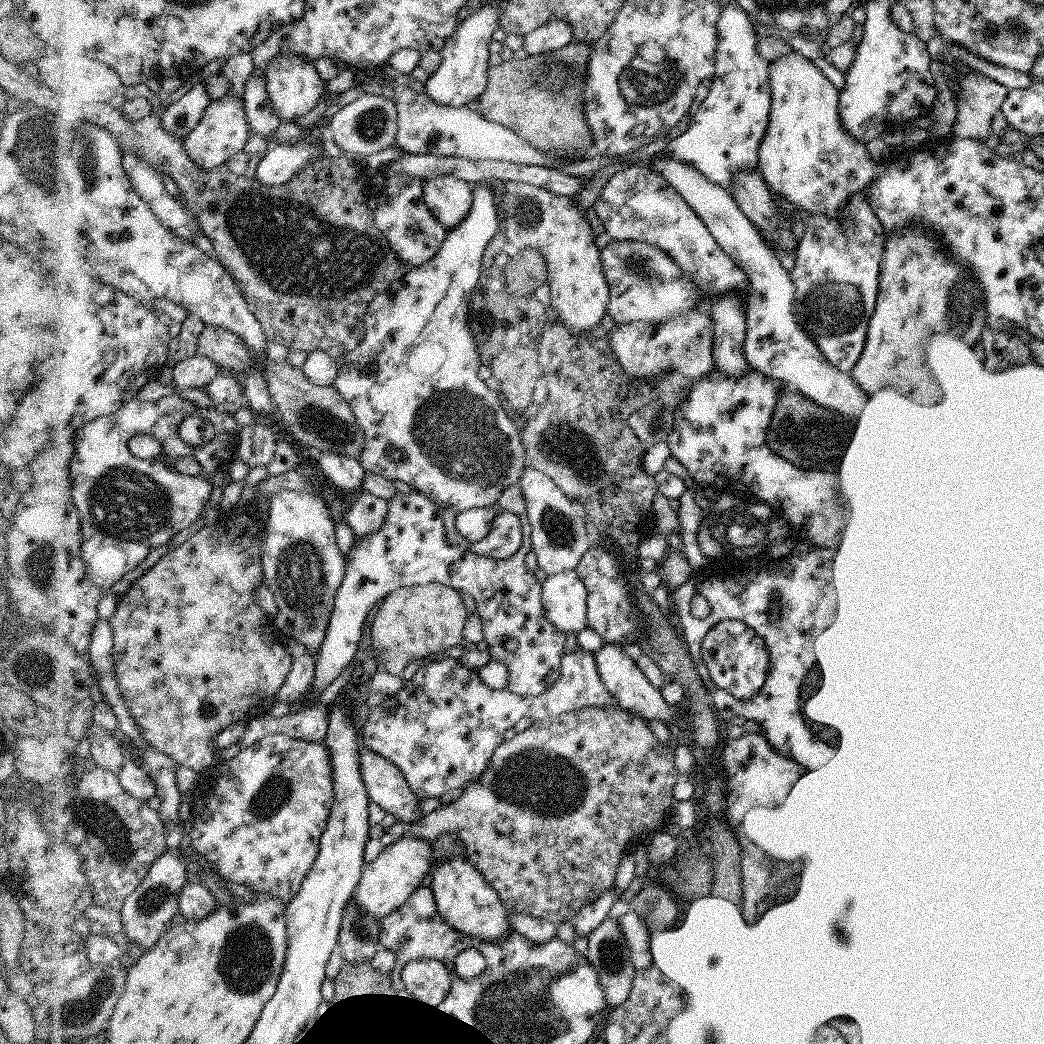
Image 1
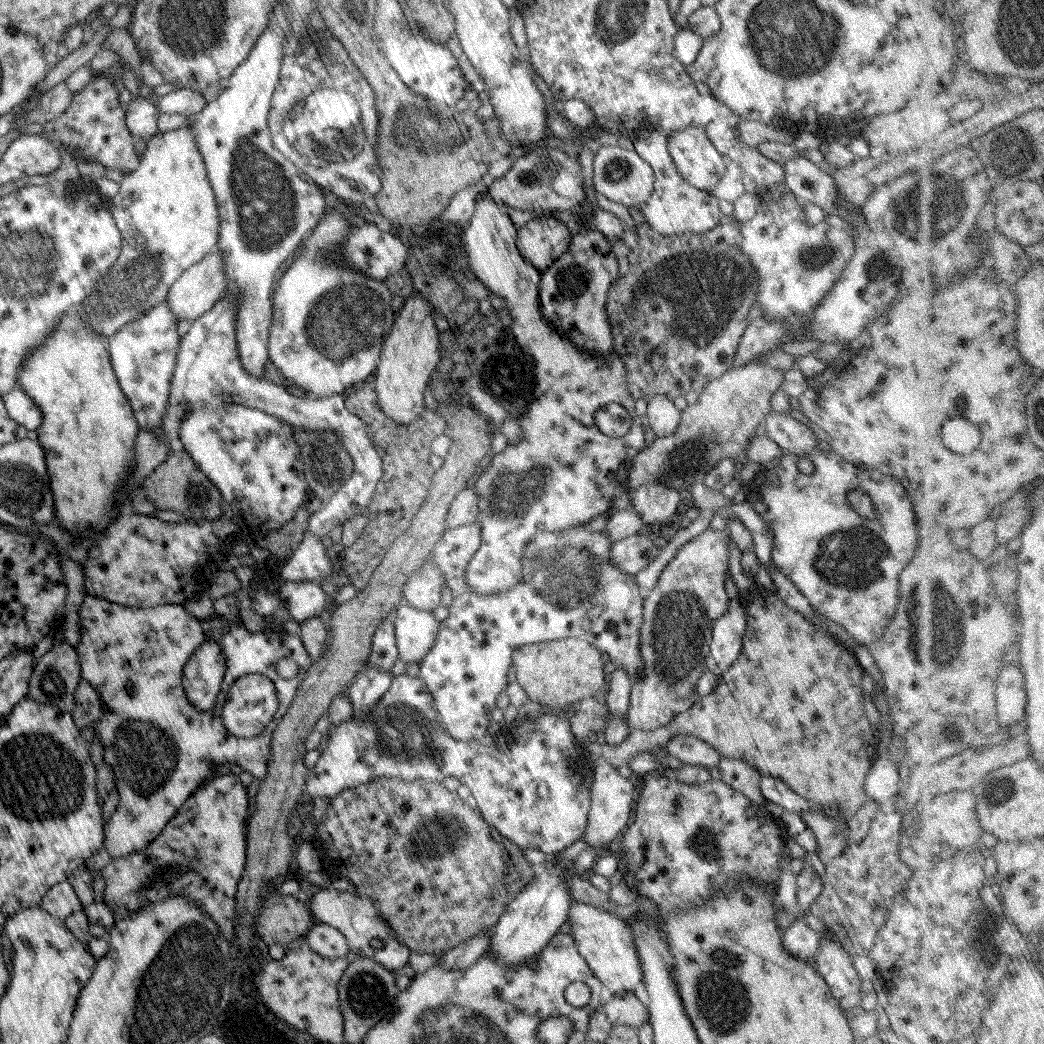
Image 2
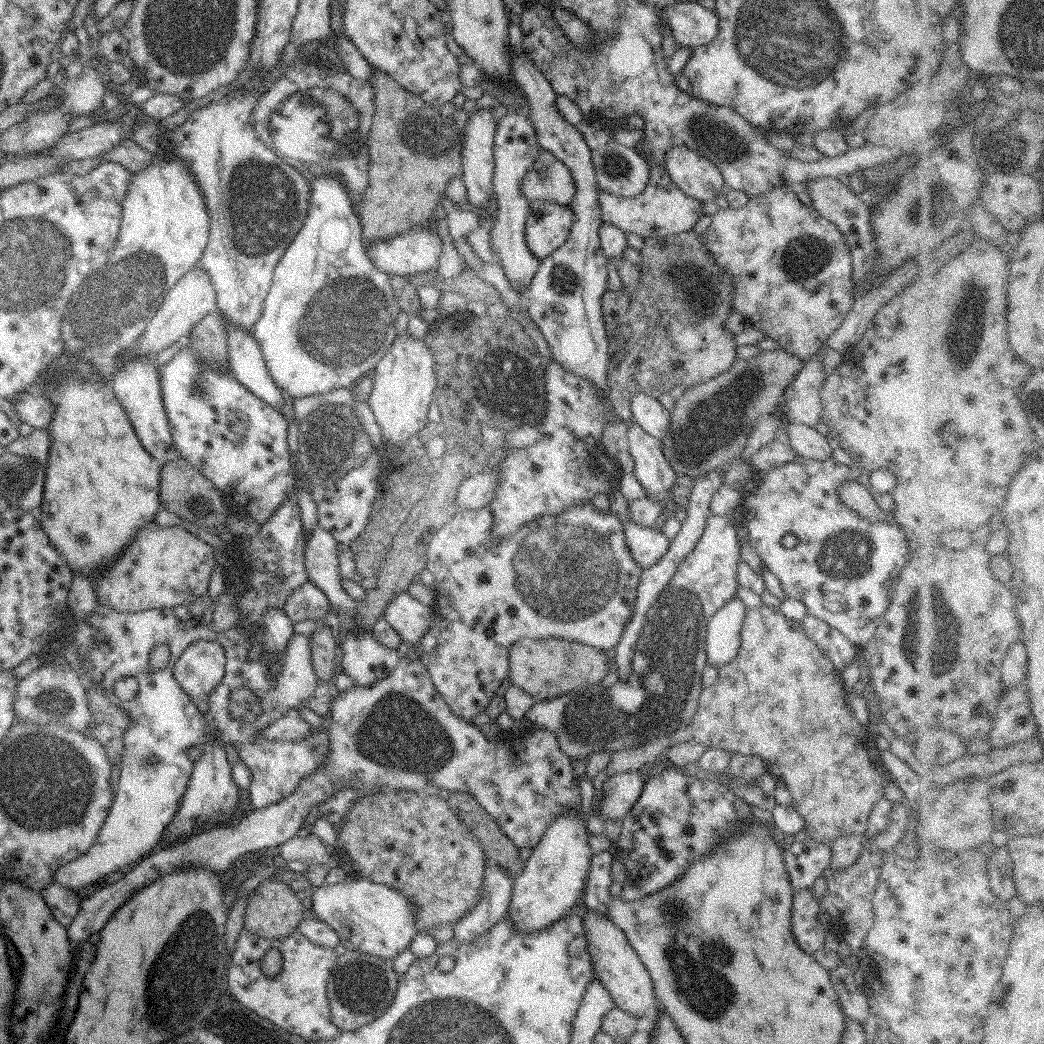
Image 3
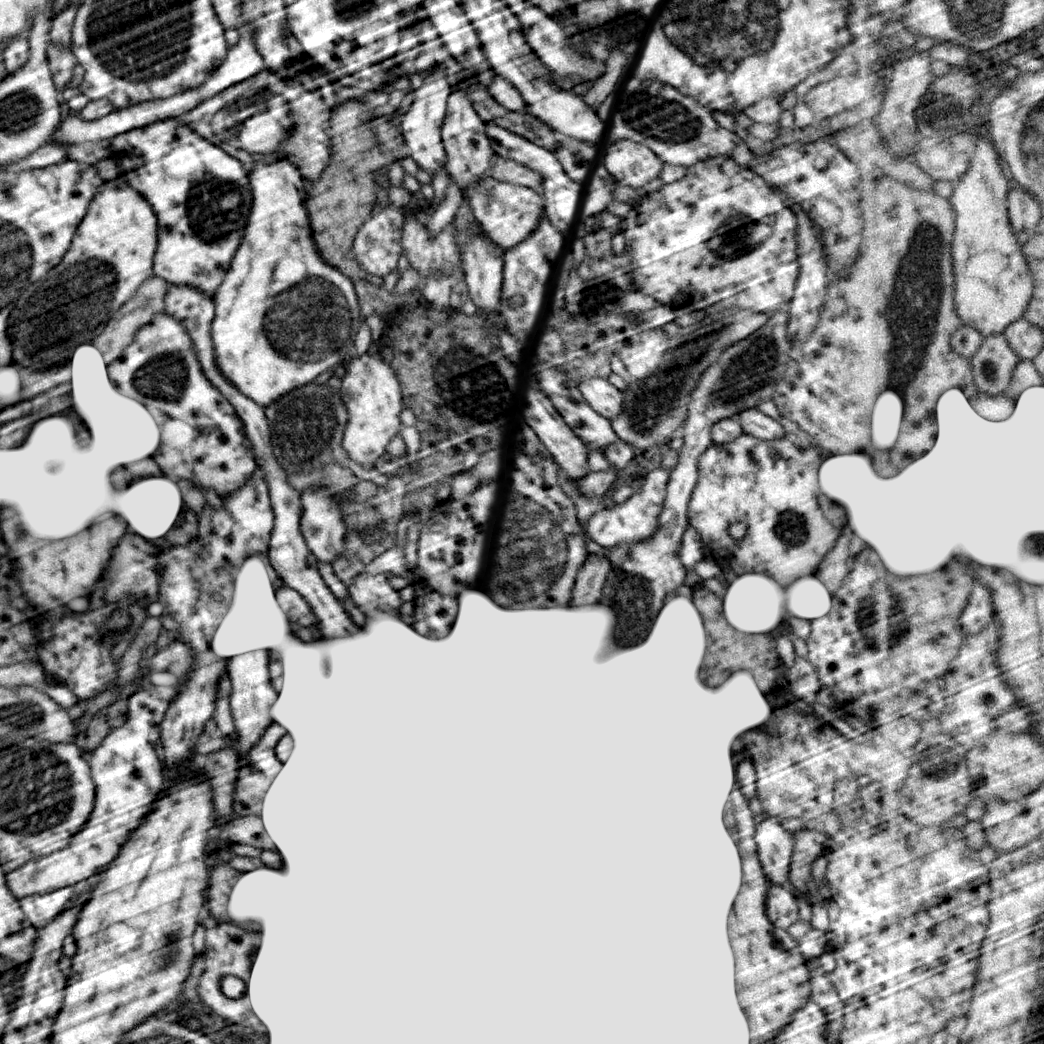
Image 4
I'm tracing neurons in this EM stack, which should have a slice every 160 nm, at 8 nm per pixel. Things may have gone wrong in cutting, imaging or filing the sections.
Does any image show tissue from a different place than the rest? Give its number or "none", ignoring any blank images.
none

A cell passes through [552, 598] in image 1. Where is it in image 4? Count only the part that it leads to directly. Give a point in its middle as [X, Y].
[375, 597]

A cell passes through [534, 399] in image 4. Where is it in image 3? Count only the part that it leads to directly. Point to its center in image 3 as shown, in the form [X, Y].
[565, 299]

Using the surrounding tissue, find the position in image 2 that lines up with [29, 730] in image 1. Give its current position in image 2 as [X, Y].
[955, 786]

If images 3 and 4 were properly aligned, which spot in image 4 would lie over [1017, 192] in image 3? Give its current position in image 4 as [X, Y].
[961, 164]

